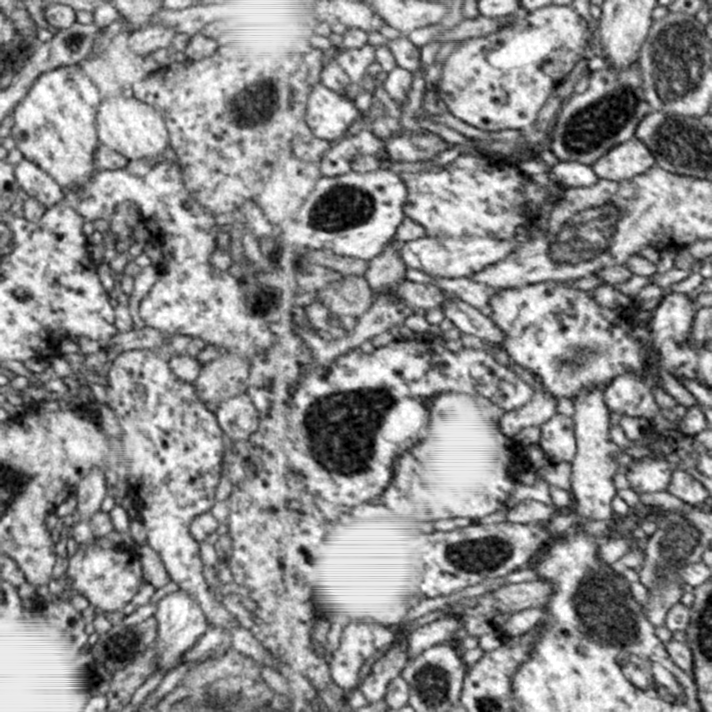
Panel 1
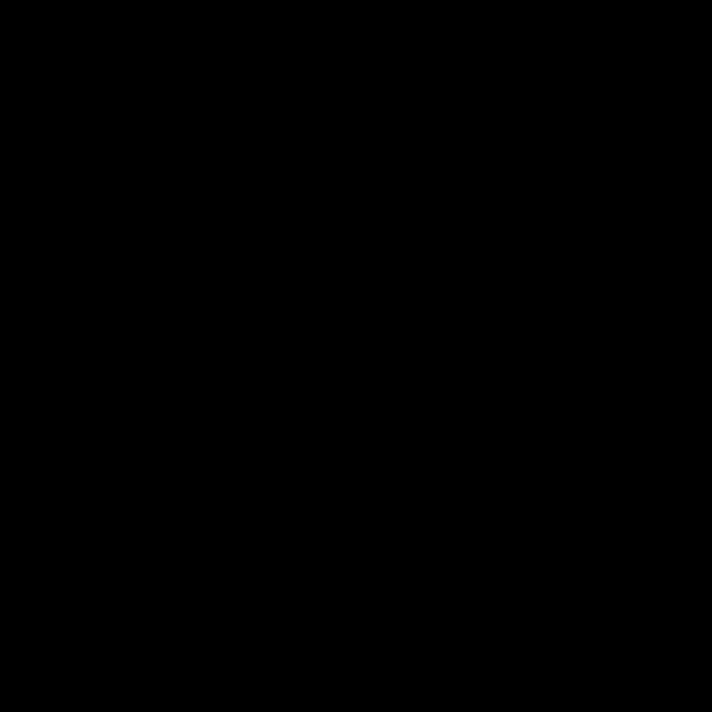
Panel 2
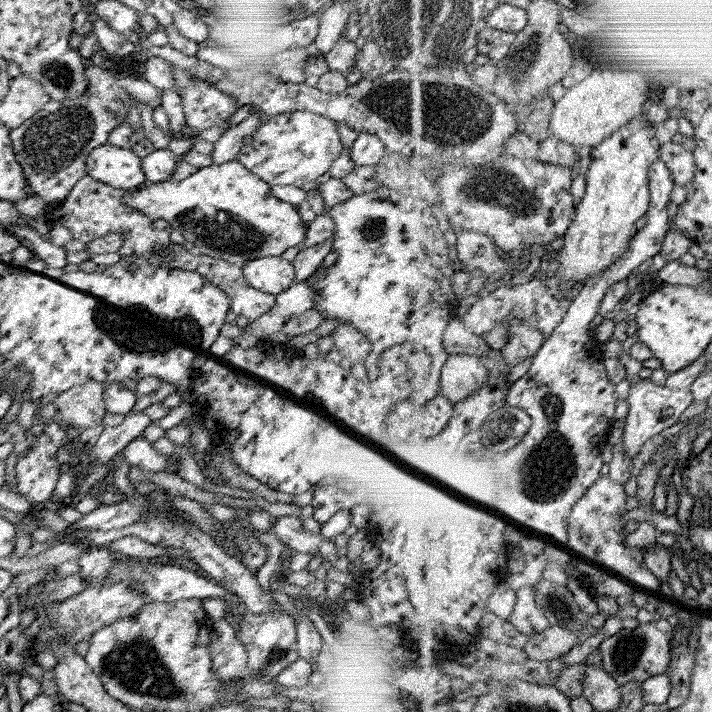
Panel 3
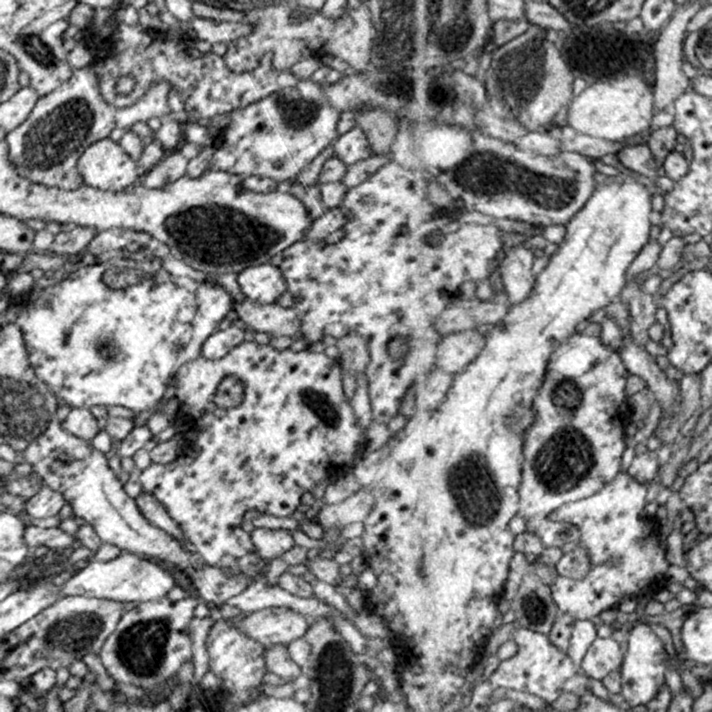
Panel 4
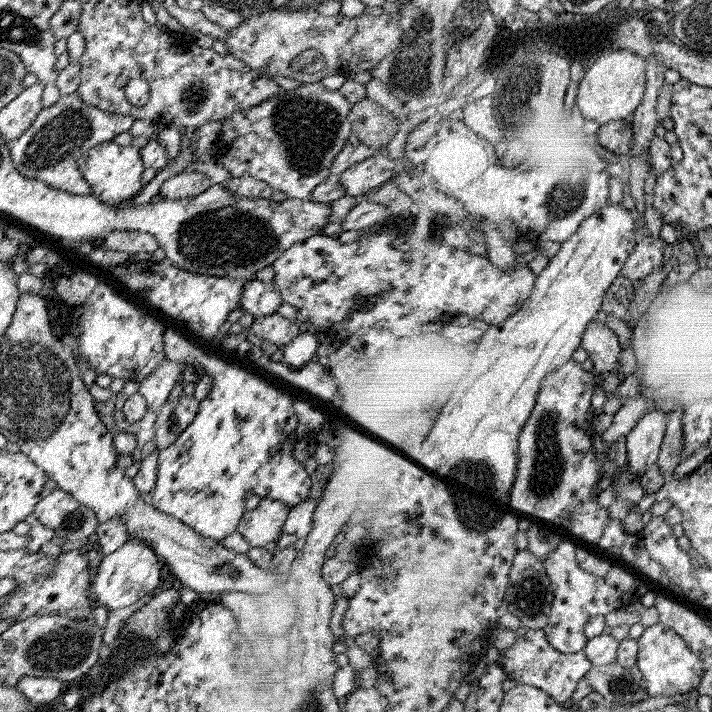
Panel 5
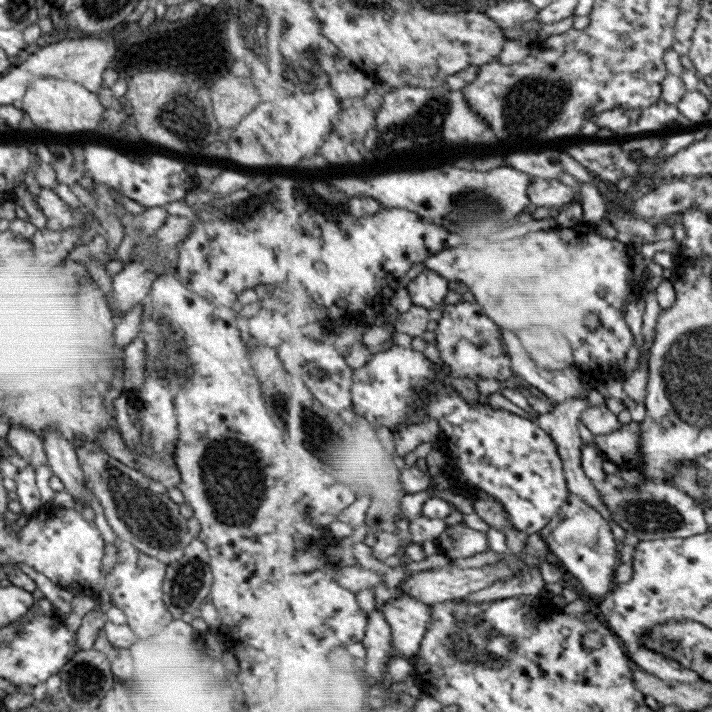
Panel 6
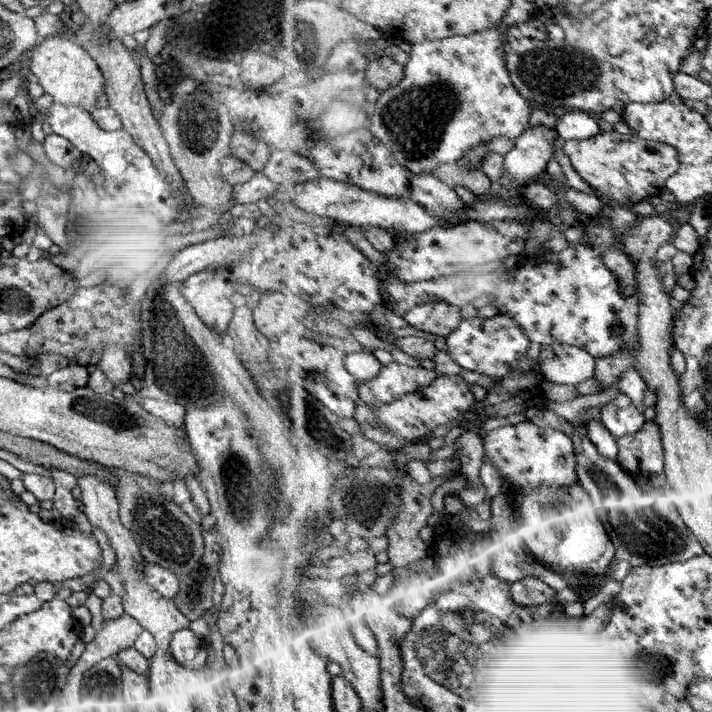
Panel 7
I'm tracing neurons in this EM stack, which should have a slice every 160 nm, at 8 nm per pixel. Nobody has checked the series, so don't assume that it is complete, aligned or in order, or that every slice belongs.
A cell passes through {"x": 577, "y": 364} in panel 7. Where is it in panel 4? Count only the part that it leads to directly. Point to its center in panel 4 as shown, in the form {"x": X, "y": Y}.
{"x": 293, "y": 430}

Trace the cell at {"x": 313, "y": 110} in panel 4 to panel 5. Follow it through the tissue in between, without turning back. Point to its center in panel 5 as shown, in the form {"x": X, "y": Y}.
{"x": 290, "y": 140}

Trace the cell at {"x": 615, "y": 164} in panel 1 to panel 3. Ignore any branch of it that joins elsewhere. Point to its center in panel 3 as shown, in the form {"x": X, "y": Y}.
{"x": 117, "y": 167}

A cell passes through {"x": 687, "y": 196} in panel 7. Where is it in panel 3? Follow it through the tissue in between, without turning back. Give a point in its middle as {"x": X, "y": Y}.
{"x": 51, "y": 148}

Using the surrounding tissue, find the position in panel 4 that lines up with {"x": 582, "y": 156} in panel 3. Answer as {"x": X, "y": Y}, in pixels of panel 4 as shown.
{"x": 587, "y": 155}

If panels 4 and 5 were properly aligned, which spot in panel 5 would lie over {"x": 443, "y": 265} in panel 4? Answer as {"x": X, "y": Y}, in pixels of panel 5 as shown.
{"x": 440, "y": 286}

